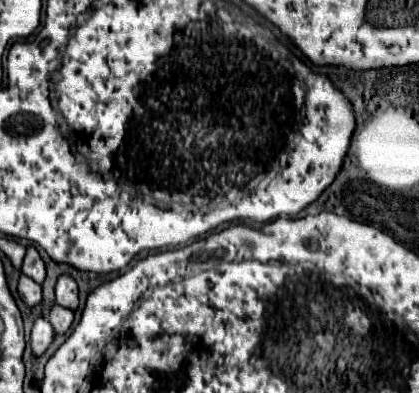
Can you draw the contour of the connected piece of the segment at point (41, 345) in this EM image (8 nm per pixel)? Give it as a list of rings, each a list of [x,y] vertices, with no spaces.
[[[39,317],[33,325],[33,331],[31,331],[31,351],[35,357],[41,357],[47,347],[51,345],[53,341],[53,329],[49,325],[49,321],[45,317]]]

